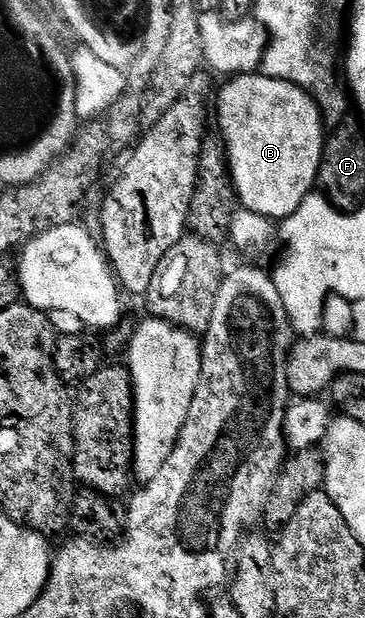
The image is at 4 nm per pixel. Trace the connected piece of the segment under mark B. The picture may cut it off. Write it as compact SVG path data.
M261 71L240 73L227 81L230 82L218 93L218 129L222 132L220 141L225 148L232 189L234 185L242 204L239 206L245 212L281 222L290 217L315 188L324 148L323 114L307 90L287 81L265 77Z

